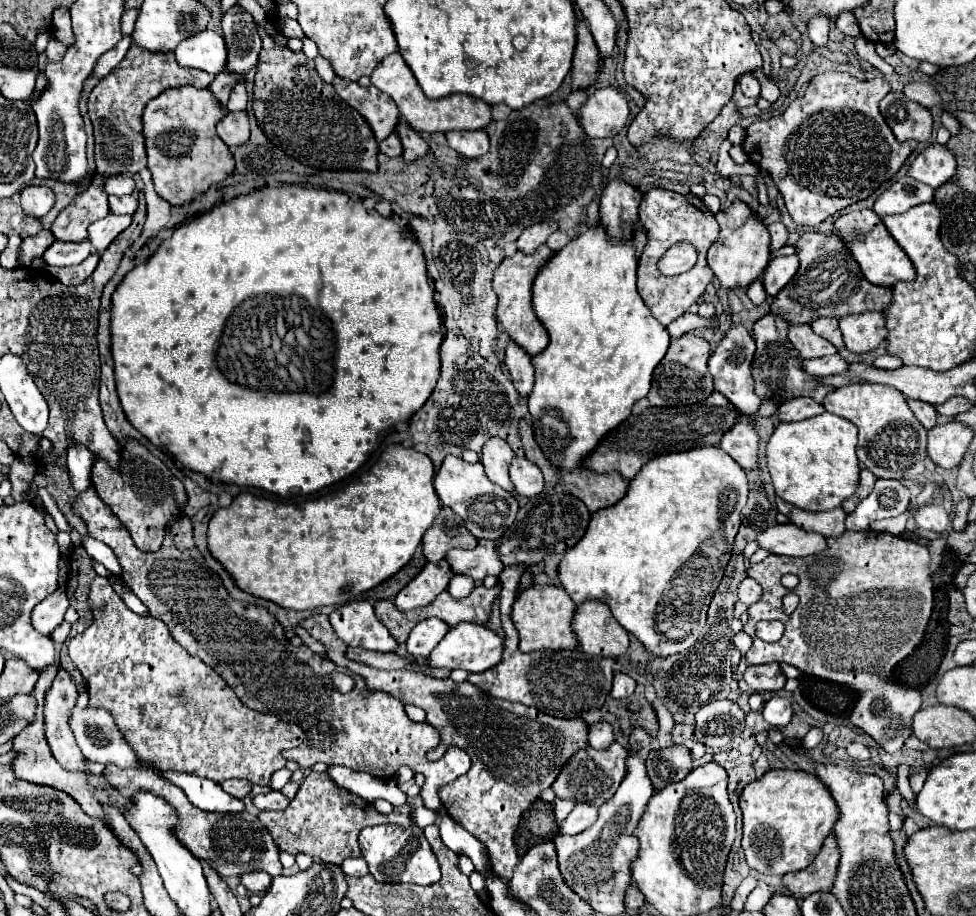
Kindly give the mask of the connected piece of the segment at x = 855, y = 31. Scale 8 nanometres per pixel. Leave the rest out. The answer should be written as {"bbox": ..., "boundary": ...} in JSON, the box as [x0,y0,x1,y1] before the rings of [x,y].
{"bbox":[836,11,862,37],"boundary":[[[850,11],[840,13],[840,17],[836,21],[836,27],[848,37],[860,37],[862,35],[862,31],[860,31],[860,27],[858,27],[858,23],[856,23],[856,19],[854,19],[854,15]]]}

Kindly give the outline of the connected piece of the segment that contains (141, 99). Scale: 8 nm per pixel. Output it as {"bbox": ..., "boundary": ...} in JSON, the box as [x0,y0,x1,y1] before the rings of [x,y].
{"bbox":[88,45,214,177],"boundary":[[[132,45],[126,57],[122,59],[122,63],[114,71],[110,71],[104,79],[100,79],[100,83],[92,89],[88,97],[88,115],[92,119],[94,137],[96,137],[96,177],[126,175],[126,173],[134,175],[146,167],[146,149],[144,149],[144,139],[142,139],[142,111],[144,111],[144,105],[152,97],[160,95],[162,89],[170,89],[170,87],[178,87],[186,83],[194,87],[208,87],[212,81],[214,81],[214,75],[206,71],[180,67],[172,53],[152,53],[152,51],[146,51],[144,47]]]}

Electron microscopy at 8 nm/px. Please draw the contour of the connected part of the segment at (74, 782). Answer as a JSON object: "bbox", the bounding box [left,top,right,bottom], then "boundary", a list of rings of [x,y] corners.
{"bbox":[12,711,128,827],"boundary":[[[38,711],[38,719],[30,727],[26,727],[26,731],[22,731],[20,735],[14,737],[12,747],[16,751],[16,757],[12,759],[12,769],[14,769],[14,775],[18,779],[24,779],[24,781],[30,781],[30,783],[36,783],[36,785],[48,785],[48,787],[54,787],[58,791],[64,791],[64,793],[72,795],[90,817],[104,821],[106,827],[110,827],[110,825],[108,825],[108,819],[106,819],[106,813],[104,813],[104,805],[112,805],[112,807],[118,807],[118,809],[128,805],[126,799],[104,781],[104,777],[98,777],[94,773],[84,773],[84,771],[68,771],[54,759],[54,755],[50,753],[46,735],[44,735],[42,711]]]}

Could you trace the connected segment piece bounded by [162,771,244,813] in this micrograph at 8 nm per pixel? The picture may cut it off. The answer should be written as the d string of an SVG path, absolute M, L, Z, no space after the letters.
M166 771L162 773L170 783L176 783L190 803L202 811L216 811L216 813L236 813L244 809L244 801L236 799L228 793L222 791L222 787L210 779L200 779L194 775L186 773L176 773L176 771Z

